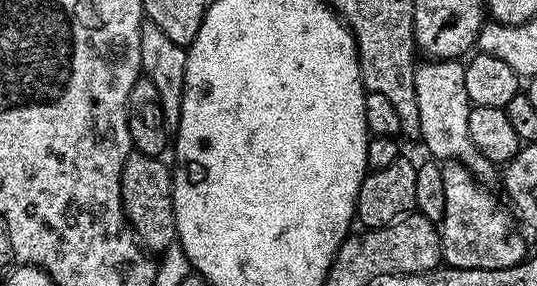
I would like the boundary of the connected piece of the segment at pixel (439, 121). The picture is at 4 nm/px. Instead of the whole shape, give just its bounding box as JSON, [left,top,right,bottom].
[414,59,498,183]

